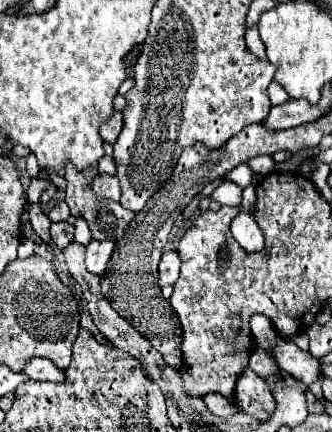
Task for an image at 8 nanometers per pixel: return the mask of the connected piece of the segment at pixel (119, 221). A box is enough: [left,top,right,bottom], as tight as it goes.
[62,165,134,241]

